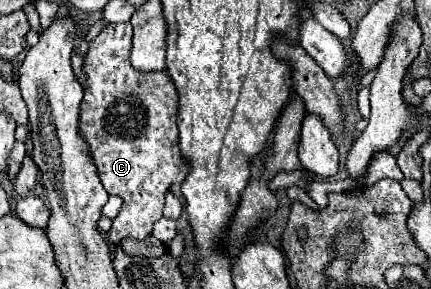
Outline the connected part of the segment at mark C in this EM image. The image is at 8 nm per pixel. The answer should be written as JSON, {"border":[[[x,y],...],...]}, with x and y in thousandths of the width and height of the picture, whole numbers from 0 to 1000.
{"border":[[[248,83],[230,125],[206,152],[206,180],[197,201],[197,332],[183,388],[183,464],[202,491],[216,567],[225,574],[225,602],[234,616],[248,671],[267,671],[285,685],[285,720],[262,761],[258,796],[244,810],[253,844],[276,844],[285,824],[341,824],[360,761],[378,747],[383,664],[397,637],[420,637],[439,595],[420,526],[415,526],[415,443],[406,429],[411,401],[411,304],[401,277],[383,249],[327,249],[309,242],[299,215],[304,173],[304,83]]]}

